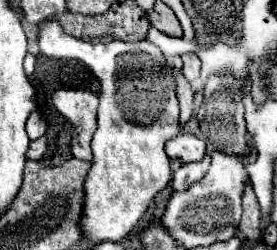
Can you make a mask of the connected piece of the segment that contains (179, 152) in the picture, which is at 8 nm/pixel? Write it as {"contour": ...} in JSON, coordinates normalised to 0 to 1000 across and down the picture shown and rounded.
{"contour":[[[646,532],[617,564],[603,564],[596,612],[610,636],[646,644],[646,652],[726,644],[740,620],[740,564],[690,532]]]}

